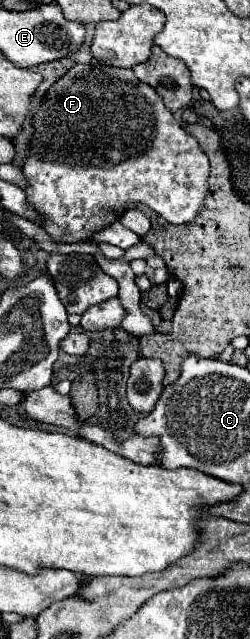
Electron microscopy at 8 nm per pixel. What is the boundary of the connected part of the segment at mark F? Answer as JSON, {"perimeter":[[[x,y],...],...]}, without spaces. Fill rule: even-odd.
{"perimeter":[[[76,64],[70,72],[66,72],[48,92],[42,108],[38,110],[36,118],[34,118],[34,138],[32,138],[32,152],[28,156],[28,162],[24,164],[24,176],[28,178],[30,186],[24,188],[28,194],[30,204],[42,214],[42,222],[38,222],[42,228],[46,228],[46,232],[60,242],[82,242],[82,240],[90,240],[94,232],[102,230],[104,226],[110,226],[112,222],[116,222],[122,212],[124,212],[124,204],[144,204],[150,210],[154,210],[156,214],[160,214],[162,218],[166,218],[170,224],[184,224],[190,222],[192,218],[196,218],[196,214],[200,212],[200,206],[204,206],[204,194],[208,192],[206,186],[206,178],[210,174],[210,164],[206,154],[202,152],[202,148],[198,146],[198,140],[192,138],[190,134],[184,132],[182,124],[178,124],[172,116],[170,110],[166,110],[162,98],[156,94],[156,90],[152,90],[152,86],[140,82],[132,70],[126,68],[112,68],[112,66],[104,66],[104,64]]]}

